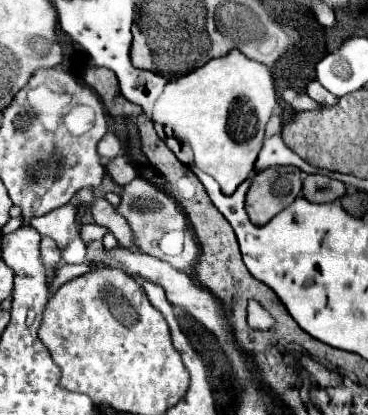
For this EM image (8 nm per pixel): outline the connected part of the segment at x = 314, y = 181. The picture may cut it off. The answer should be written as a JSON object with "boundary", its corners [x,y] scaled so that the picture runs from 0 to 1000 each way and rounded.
{"boundary":[[[832,422],[821,455],[821,470],[848,489],[897,489],[940,465],[935,441],[897,431],[886,422]]]}

